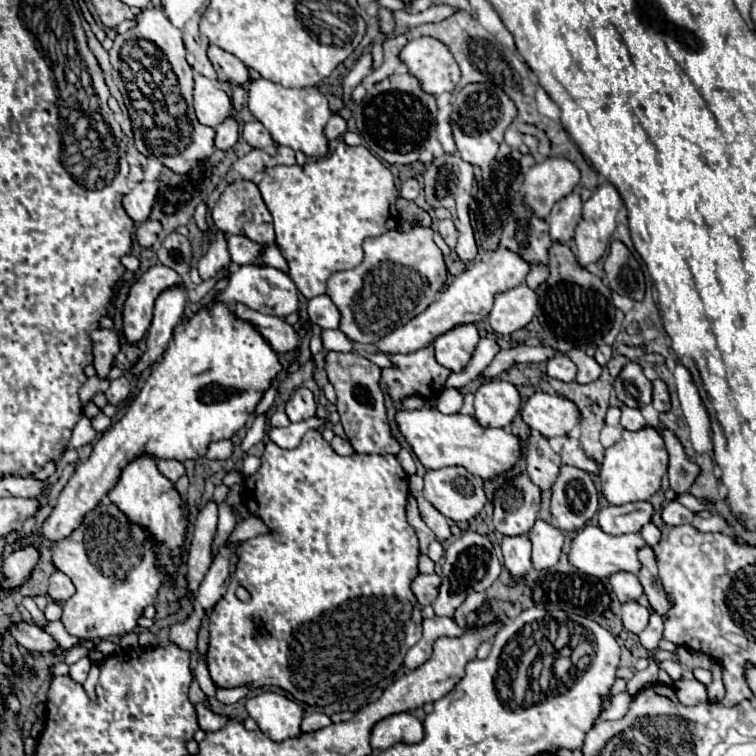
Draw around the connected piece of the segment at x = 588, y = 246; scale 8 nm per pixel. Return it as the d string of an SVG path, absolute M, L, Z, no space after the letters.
M601 183L583 203L583 219L575 231L579 265L585 267L603 257L617 227L615 217L621 207L623 199L611 183Z

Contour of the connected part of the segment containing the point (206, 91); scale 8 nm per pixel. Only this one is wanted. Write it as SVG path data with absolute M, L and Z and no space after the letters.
M195 75L195 113L201 125L217 127L231 113L231 97L217 81Z

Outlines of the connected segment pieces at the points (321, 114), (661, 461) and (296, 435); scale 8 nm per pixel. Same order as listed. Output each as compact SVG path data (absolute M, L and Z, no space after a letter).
M253 79L249 81L247 105L251 115L265 125L275 143L303 151L311 157L323 157L329 151L329 141L323 135L323 127L331 117L331 109L325 95L321 95L317 87L287 89L267 79Z
M647 425L637 431L623 431L621 439L613 443L605 451L605 459L601 463L601 489L609 503L623 505L633 501L649 501L651 495L655 495L661 487L661 479L667 473L669 455L663 445L661 433Z
M311 417L307 421L291 423L289 427L283 427L283 429L271 429L269 437L271 437L273 443L277 443L283 449L295 449L301 443L301 439L307 433L307 429L317 429L321 423L323 423L321 419Z

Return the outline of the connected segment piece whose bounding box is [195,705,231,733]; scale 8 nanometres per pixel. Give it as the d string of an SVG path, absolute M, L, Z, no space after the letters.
M197 705L195 709L197 709L197 715L199 715L199 727L201 727L205 733L207 733L207 731L219 731L219 729L223 729L223 727L231 721L231 717L213 713L213 711L209 711L205 705Z

